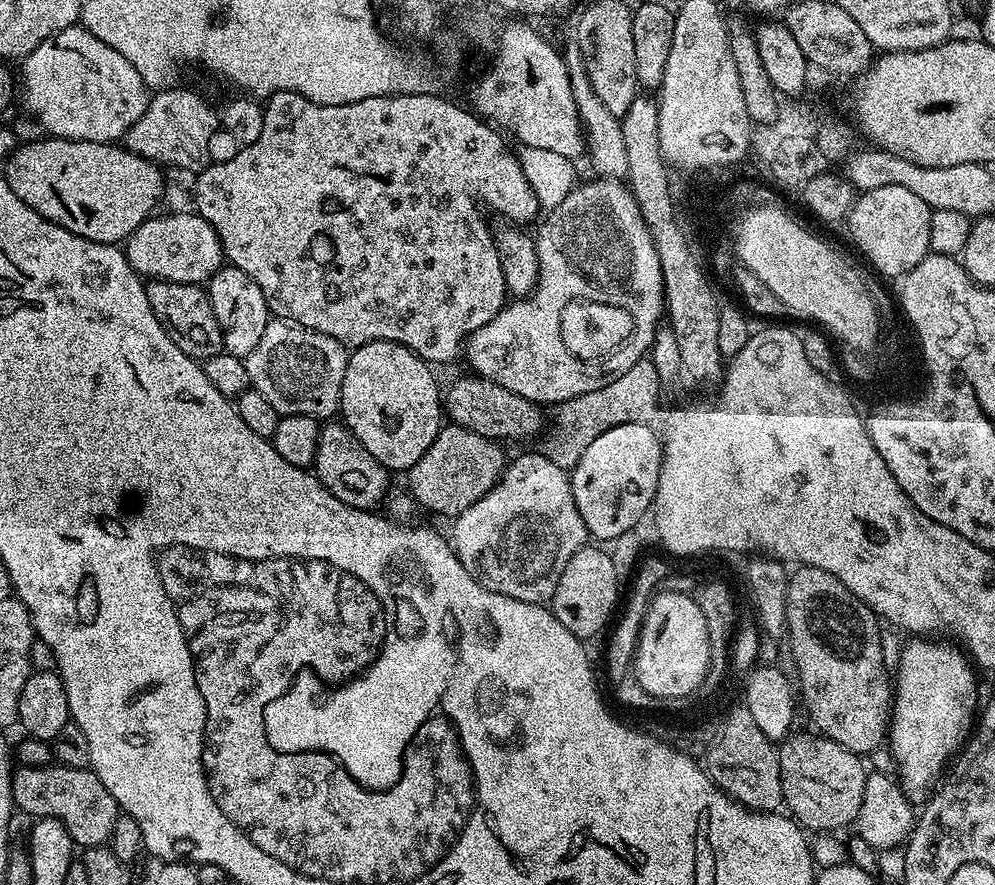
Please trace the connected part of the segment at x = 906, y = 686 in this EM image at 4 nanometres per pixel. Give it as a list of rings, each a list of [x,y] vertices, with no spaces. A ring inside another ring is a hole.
[[[909,639],[894,670],[890,744],[892,740],[892,756],[900,771],[898,783],[913,802],[923,801],[933,791],[936,775],[948,759],[951,761],[965,747],[978,716],[977,669],[955,643],[943,644],[940,640],[943,639]]]

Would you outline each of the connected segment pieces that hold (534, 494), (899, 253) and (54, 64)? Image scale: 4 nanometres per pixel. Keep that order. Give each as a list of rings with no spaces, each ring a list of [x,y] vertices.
[[[536,450],[511,461],[500,481],[453,524],[450,543],[468,573],[482,586],[527,604],[551,601],[570,558],[590,540],[574,506],[569,473]]]
[[[881,186],[879,190],[861,192],[855,197],[855,203],[846,217],[848,232],[860,252],[884,276],[903,277],[905,272],[914,270],[918,262],[930,252],[930,226],[932,225],[933,209],[929,208],[918,194],[906,190],[906,186]]]
[[[82,26],[56,33],[24,57],[24,104],[36,115],[47,135],[62,140],[116,142],[146,110],[150,89],[144,80],[106,42]]]

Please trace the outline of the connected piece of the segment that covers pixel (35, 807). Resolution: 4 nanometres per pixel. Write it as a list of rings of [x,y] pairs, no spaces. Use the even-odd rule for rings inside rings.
[[[51,762],[43,767],[17,767],[12,773],[12,803],[31,818],[49,816],[60,820],[70,834],[73,845],[81,849],[107,845],[112,838],[114,822],[121,816],[120,805],[102,786],[91,767],[68,768]]]

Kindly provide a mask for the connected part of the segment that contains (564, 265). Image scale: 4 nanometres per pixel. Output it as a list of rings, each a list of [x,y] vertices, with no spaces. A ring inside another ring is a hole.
[[[594,179],[596,180],[590,181],[589,184],[577,183],[572,192],[566,194],[566,198],[562,198],[560,205],[551,209],[543,217],[544,225],[541,226],[540,233],[535,233],[534,236],[540,267],[540,277],[536,283],[535,292],[531,296],[513,299],[493,320],[472,332],[466,341],[466,360],[468,356],[469,362],[472,363],[471,371],[475,375],[492,380],[498,386],[506,386],[506,390],[526,398],[532,404],[555,406],[570,398],[590,394],[590,390],[598,390],[602,386],[614,382],[614,378],[626,374],[626,370],[630,370],[630,366],[634,366],[635,363],[649,355],[648,347],[656,340],[656,327],[660,324],[660,316],[662,320],[666,312],[663,272],[660,269],[658,250],[655,249],[651,232],[643,220],[635,198],[619,179]]]

